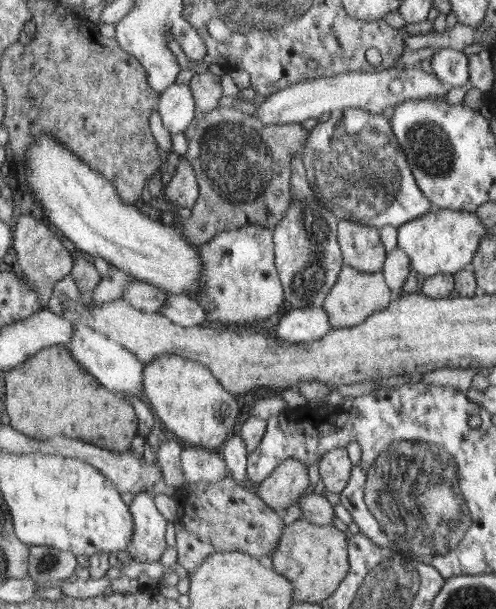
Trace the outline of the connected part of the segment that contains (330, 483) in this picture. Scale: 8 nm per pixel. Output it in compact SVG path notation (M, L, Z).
M335 448L323 456L319 472L327 494L340 493L346 488L352 475L351 468L354 466L351 466L346 448Z

